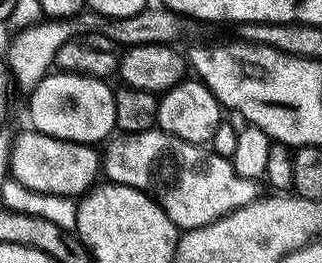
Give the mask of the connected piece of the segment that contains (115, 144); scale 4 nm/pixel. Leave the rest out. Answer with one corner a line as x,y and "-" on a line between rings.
158,126
146,132
127,132
117,138
105,145
106,152
104,148
105,179
151,196
179,230
208,226
259,199
259,181
240,178
229,159
209,147
185,141

